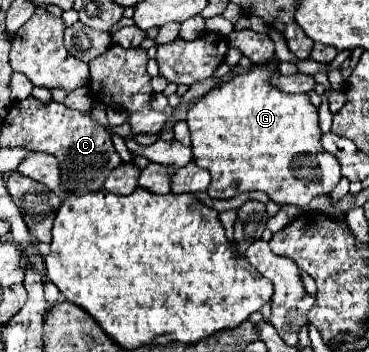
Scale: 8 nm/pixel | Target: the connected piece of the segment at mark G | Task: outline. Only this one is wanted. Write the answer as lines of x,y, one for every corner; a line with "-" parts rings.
276,61
234,75
188,111
192,133
192,159
212,175
208,195
232,199
248,191
264,191
278,205
296,205
302,213
318,195
328,195
340,181
334,155
322,151
318,135
318,111
306,93
286,95
270,87
268,77
276,73

